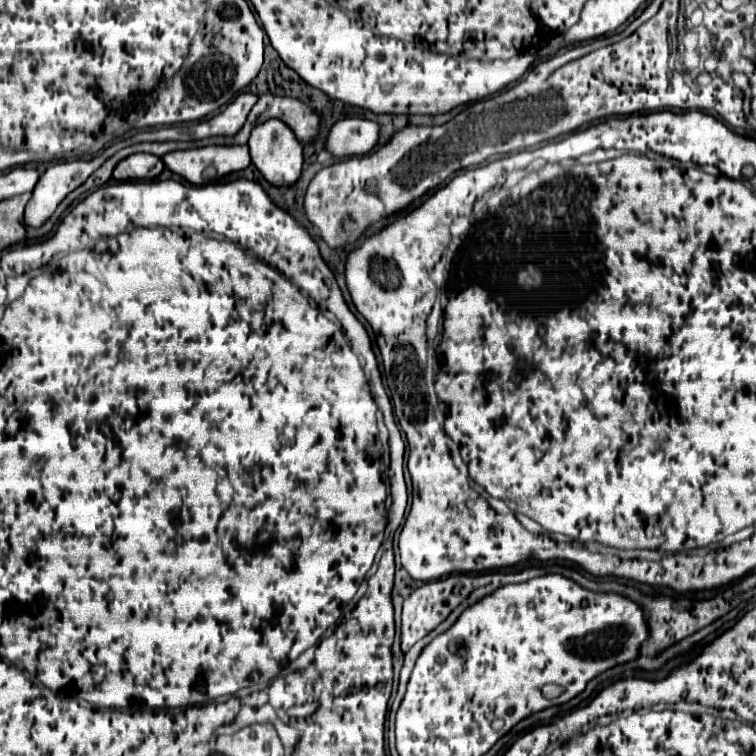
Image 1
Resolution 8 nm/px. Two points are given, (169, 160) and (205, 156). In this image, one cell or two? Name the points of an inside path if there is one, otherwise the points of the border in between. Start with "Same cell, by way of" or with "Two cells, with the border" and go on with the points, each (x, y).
Same cell, by way of (204, 154)

